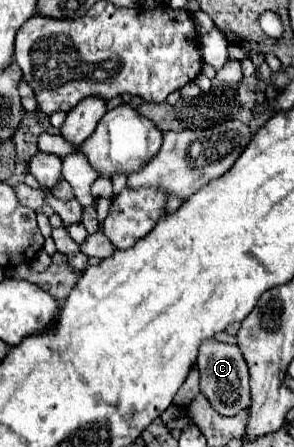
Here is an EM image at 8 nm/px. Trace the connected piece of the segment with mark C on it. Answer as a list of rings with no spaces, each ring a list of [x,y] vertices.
[[[207,341],[199,349],[197,367],[201,369],[201,393],[221,415],[235,415],[249,403],[249,371],[245,357],[237,345]]]

